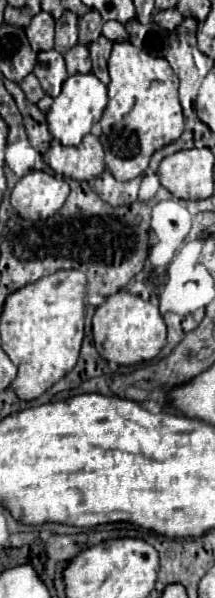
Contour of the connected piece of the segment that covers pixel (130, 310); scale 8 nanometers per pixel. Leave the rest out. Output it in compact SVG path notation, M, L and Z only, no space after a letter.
M117 292L107 296L93 316L93 341L97 352L109 362L121 366L133 366L153 360L165 346L167 330L163 316L155 304L129 292Z

